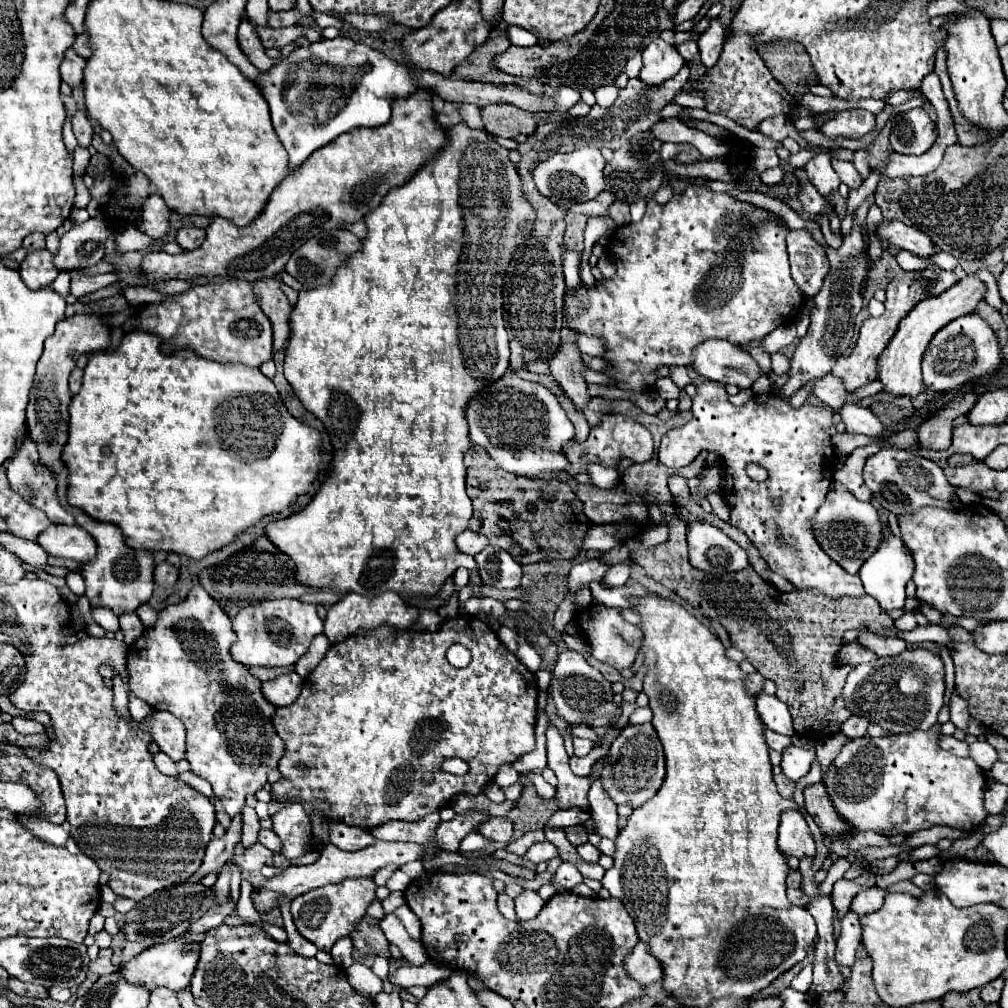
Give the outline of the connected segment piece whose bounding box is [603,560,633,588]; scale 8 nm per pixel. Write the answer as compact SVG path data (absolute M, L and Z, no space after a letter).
M625 560L625 562L621 562L621 564L615 564L615 566L607 572L607 576L603 578L603 582L607 582L611 588L613 588L613 586L623 586L623 584L629 580L631 564L633 564L633 560Z

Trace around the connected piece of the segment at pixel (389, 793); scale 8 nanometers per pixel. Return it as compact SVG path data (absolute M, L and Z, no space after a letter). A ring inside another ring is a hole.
M459 614L451 620L445 620L439 628L439 632L415 632L415 630L395 630L389 626L371 630L371 632L357 632L349 636L347 640L333 644L325 658L319 662L319 666L311 672L311 676L303 682L303 690L299 698L291 706L277 708L273 714L273 726L279 734L279 738L285 742L285 754L279 760L279 772L281 780L277 780L271 788L271 798L281 802L283 806L289 802L297 802L307 810L307 816L313 816L311 810L317 810L325 822L329 820L343 820L343 824L351 824L357 828L371 830L379 824L385 824L389 820L405 820L405 822L419 822L427 814L447 806L443 802L453 802L459 794L479 794L485 786L489 786L499 770L501 764L513 764L523 754L529 754L535 748L535 720L537 720L537 680L535 674L531 674L513 652L509 652L501 640L489 630L487 622L483 622L479 616L467 616ZM451 644L463 644L471 650L473 660L467 668L453 668L445 652ZM445 758L461 758L469 764L469 772L465 776L453 776L449 772L441 770L441 764ZM433 774L433 782L425 784L423 776Z

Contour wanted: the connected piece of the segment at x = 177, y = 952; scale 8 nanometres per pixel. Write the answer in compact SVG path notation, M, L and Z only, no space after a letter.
M177 938L171 940L167 944L157 944L153 948L143 950L139 956L131 958L129 962L121 964L121 972L123 972L123 980L131 982L131 984L143 984L147 990L155 990L155 988L169 988L169 990L183 990L189 986L191 976L197 968L197 960L199 960L199 950L185 950L187 940L185 938Z

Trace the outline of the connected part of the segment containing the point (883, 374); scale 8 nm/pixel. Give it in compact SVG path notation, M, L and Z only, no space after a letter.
M969 274L963 280L959 280L955 286L951 286L947 292L921 300L909 314L899 322L899 330L885 348L885 352L879 358L879 380L883 382L883 390L897 394L897 396L917 396L921 394L923 388L923 378L921 378L921 358L923 352L929 344L929 340L941 330L945 324L953 322L959 316L971 314L979 300L985 296L985 284L975 276Z

